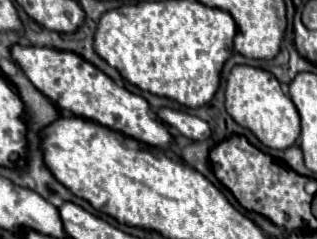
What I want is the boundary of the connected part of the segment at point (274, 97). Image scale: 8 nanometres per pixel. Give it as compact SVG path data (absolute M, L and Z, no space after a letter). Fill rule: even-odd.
M235 65L227 77L225 109L235 119L235 123L247 127L265 147L287 149L295 145L299 137L299 113L293 101L281 91L281 85L275 75L265 69Z

